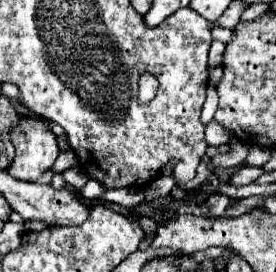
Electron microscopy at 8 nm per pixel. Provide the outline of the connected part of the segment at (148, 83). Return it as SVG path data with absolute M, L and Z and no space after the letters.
M145 72L139 76L139 100L143 104L151 102L153 96L157 94L157 78L153 78L153 74Z

